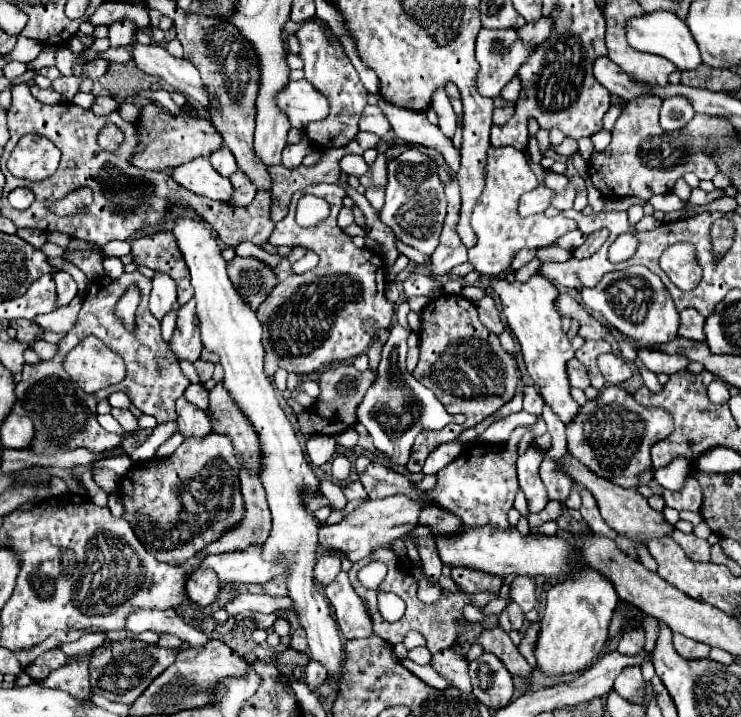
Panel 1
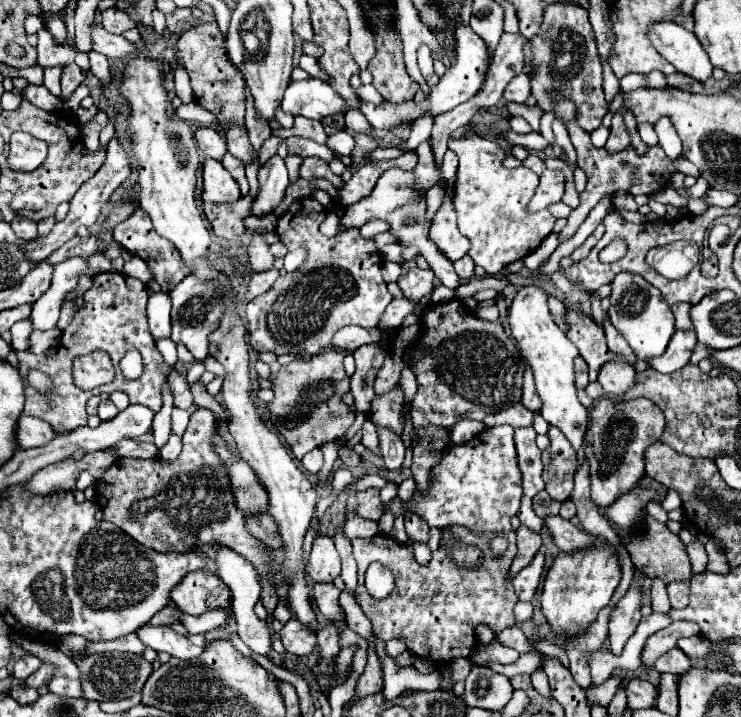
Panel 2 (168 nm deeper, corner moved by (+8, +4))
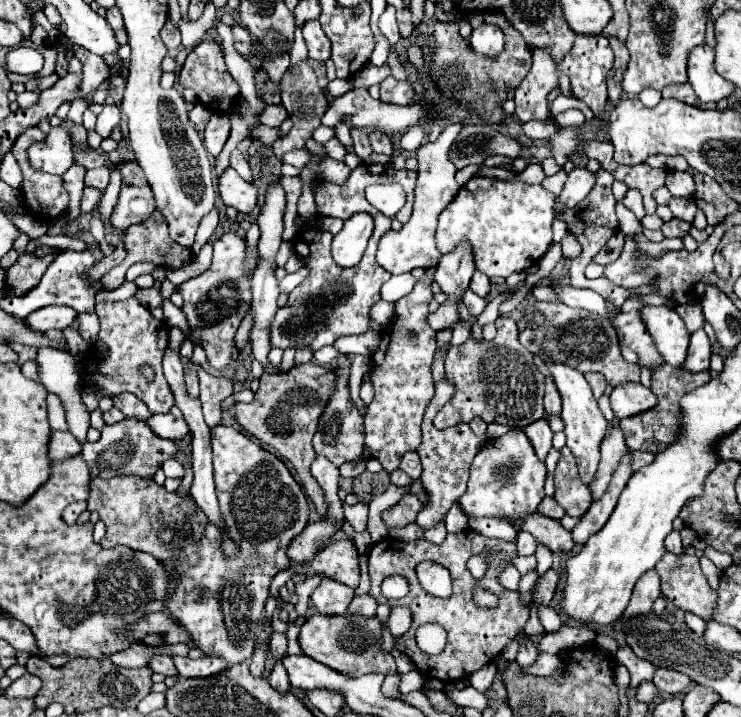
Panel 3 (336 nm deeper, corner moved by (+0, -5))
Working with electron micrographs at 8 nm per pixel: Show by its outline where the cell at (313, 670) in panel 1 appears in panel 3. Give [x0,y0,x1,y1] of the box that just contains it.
[349,594,377,618]

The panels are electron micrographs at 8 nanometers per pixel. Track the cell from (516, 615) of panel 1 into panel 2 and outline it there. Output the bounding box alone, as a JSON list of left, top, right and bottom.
[353,527,519,663]

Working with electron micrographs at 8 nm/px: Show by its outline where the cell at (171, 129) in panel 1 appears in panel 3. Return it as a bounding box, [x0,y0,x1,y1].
[7,232,63,294]

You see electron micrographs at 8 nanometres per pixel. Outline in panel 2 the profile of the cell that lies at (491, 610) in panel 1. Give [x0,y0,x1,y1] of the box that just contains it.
[510,525,543,581]

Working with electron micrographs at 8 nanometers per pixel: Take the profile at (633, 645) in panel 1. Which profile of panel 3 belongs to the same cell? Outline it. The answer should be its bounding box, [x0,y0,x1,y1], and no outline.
[623,570,661,620]

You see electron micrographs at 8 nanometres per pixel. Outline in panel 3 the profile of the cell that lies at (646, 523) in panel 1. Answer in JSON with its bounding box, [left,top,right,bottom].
[655,552,715,620]

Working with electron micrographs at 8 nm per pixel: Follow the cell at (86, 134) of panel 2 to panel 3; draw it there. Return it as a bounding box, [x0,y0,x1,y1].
[85,166,109,190]

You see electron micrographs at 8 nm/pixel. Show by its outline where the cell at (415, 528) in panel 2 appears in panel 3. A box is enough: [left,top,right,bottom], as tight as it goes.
[415,378,487,530]

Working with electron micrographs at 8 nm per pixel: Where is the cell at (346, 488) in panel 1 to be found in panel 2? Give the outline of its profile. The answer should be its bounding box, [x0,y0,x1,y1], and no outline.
[357,489,385,521]

